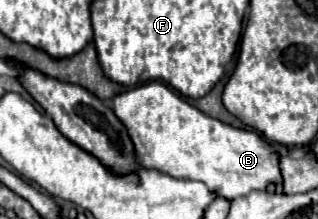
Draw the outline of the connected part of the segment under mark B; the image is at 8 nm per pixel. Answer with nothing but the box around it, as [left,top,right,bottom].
[114,81,282,201]

